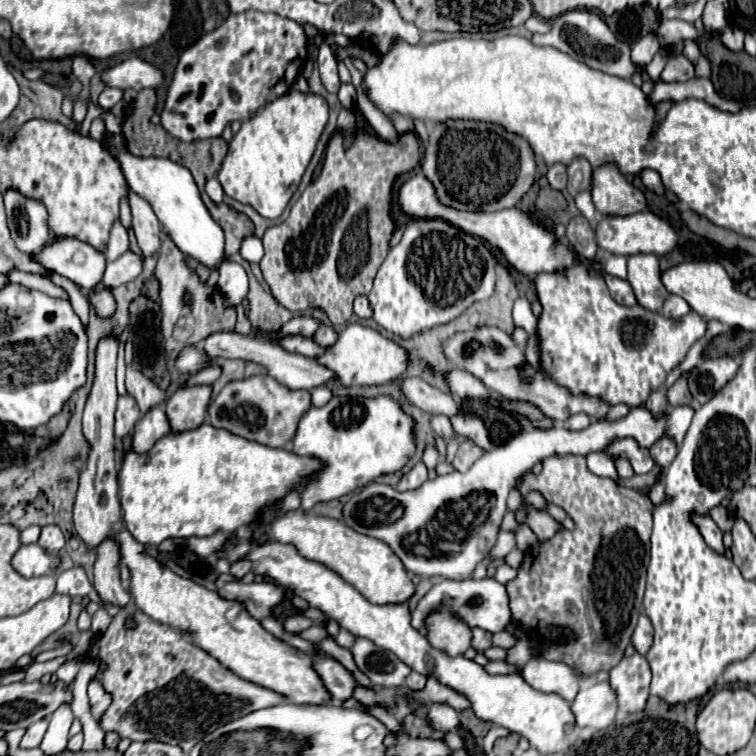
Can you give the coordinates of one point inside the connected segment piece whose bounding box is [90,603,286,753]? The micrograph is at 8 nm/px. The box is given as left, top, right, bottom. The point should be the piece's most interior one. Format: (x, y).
(164, 689)

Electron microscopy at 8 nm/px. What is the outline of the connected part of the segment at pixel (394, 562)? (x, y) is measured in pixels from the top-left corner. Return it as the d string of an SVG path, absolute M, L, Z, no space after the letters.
M304 509L286 511L270 523L270 535L278 543L294 545L306 559L318 561L336 571L340 577L352 583L370 603L406 603L414 593L414 583L408 579L404 565L386 543L368 535L360 535L336 519L306 513Z

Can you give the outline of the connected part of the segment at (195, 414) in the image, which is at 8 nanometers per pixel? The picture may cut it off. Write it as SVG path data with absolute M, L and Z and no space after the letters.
M180 385L168 399L166 411L172 431L198 427L206 419L206 407L212 395L212 385Z

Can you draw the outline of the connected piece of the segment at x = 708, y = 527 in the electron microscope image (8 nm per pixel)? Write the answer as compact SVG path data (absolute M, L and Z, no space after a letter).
M690 513L692 523L700 529L700 535L704 537L704 541L708 543L708 547L712 547L714 551L724 553L722 547L722 531L718 529L718 525L710 519L710 515L698 515L698 513Z

